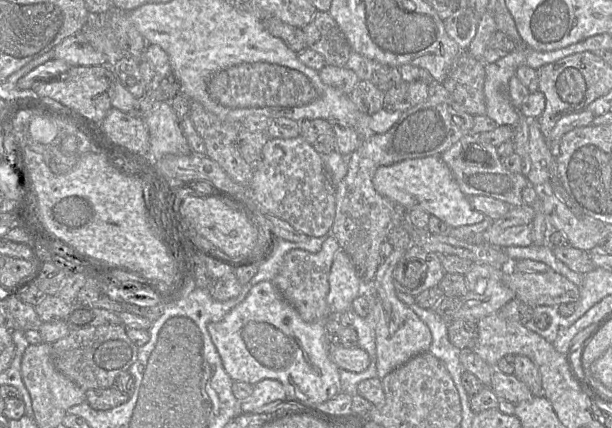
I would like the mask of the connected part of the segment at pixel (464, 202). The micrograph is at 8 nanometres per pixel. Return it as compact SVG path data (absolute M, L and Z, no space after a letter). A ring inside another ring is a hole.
M440 155L415 159L380 166L374 173L374 189L395 204L401 204L406 209L420 208L430 215L438 217L450 228L477 224L486 215L475 210L468 197L460 190L453 174Z

